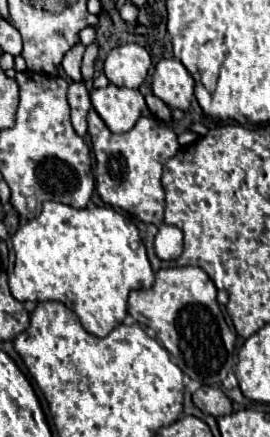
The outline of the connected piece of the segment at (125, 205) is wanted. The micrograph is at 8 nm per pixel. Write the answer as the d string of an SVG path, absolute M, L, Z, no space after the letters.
M94 109L88 113L88 135L96 157L96 189L100 199L112 207L120 207L144 223L160 227L164 223L166 207L160 177L166 161L180 149L178 135L154 115L140 117L134 129L126 133L112 133Z

